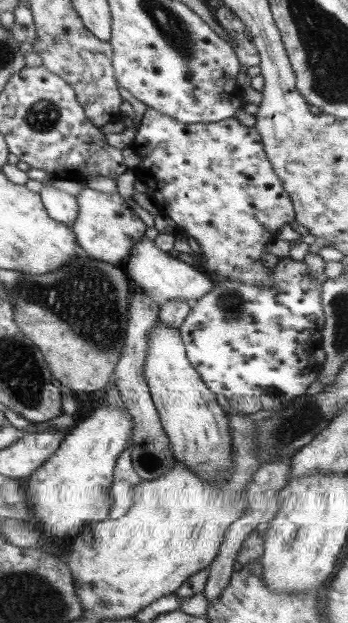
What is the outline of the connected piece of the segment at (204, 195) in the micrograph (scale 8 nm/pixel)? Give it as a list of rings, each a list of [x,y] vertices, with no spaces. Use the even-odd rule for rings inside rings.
[[[148,107],[140,120],[140,126],[136,130],[136,136],[131,146],[134,152],[142,158],[140,164],[133,169],[133,172],[136,173],[137,180],[141,180],[146,184],[147,193],[153,199],[155,206],[159,210],[159,216],[164,216],[167,220],[174,222],[177,226],[177,231],[186,236],[192,236],[198,242],[200,250],[202,250],[201,255],[205,257],[203,263],[206,270],[216,272],[220,278],[228,277],[239,280],[244,284],[263,287],[271,285],[269,268],[264,267],[260,263],[260,257],[265,252],[264,247],[266,243],[277,239],[278,230],[282,226],[286,226],[286,224],[295,222],[295,210],[292,199],[283,189],[282,183],[278,180],[278,175],[274,173],[272,165],[270,165],[270,160],[266,157],[260,133],[254,127],[242,126],[242,123],[235,116],[214,123],[184,124],[175,118],[160,113],[159,110]]]

